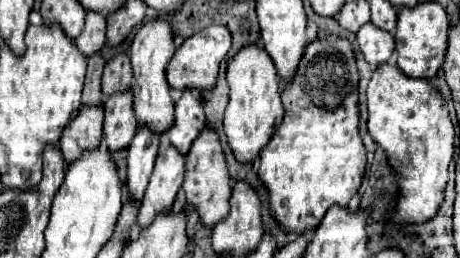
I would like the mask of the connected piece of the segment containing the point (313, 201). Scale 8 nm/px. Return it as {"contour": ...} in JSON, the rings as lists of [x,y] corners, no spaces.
{"contour":[[[328,34],[310,42],[300,58],[296,74],[282,82],[282,104],[286,108],[284,120],[276,128],[268,146],[262,148],[258,176],[270,190],[272,214],[280,226],[286,232],[304,232],[318,226],[332,204],[348,206],[350,198],[358,192],[366,170],[366,150],[358,130],[358,66],[352,44],[336,34]]]}

